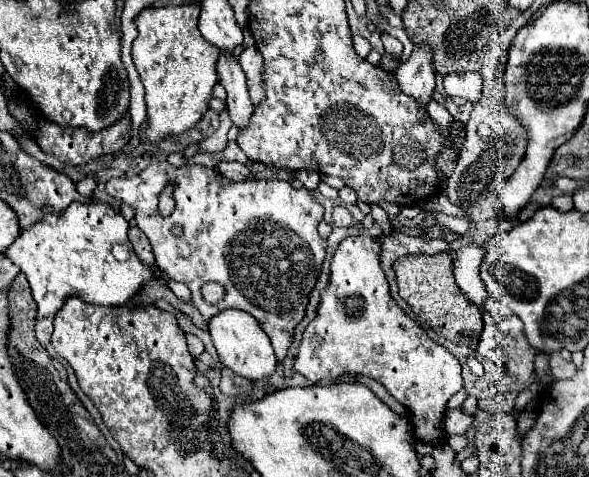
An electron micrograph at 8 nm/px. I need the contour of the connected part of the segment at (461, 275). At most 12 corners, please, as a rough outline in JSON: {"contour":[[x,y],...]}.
{"contour":[[466,245],[454,259],[456,283],[478,307],[486,289],[478,271],[484,249]]}

